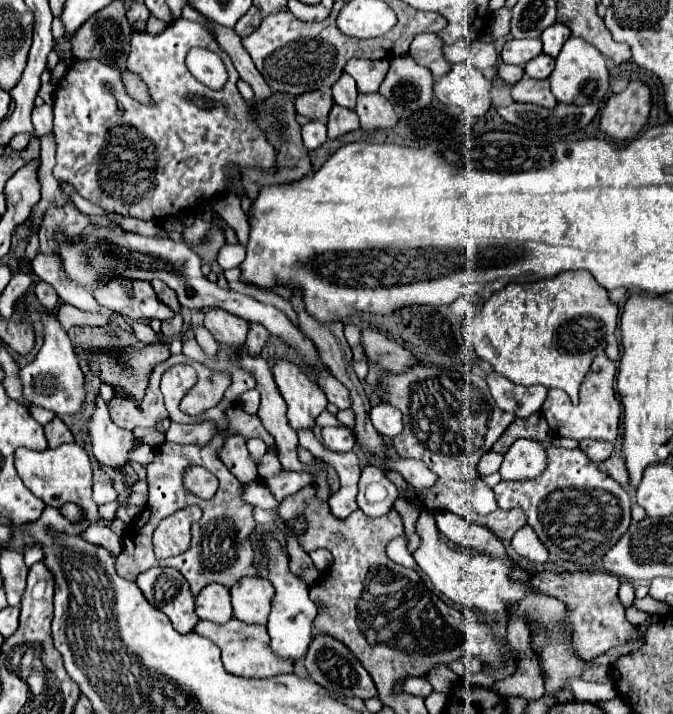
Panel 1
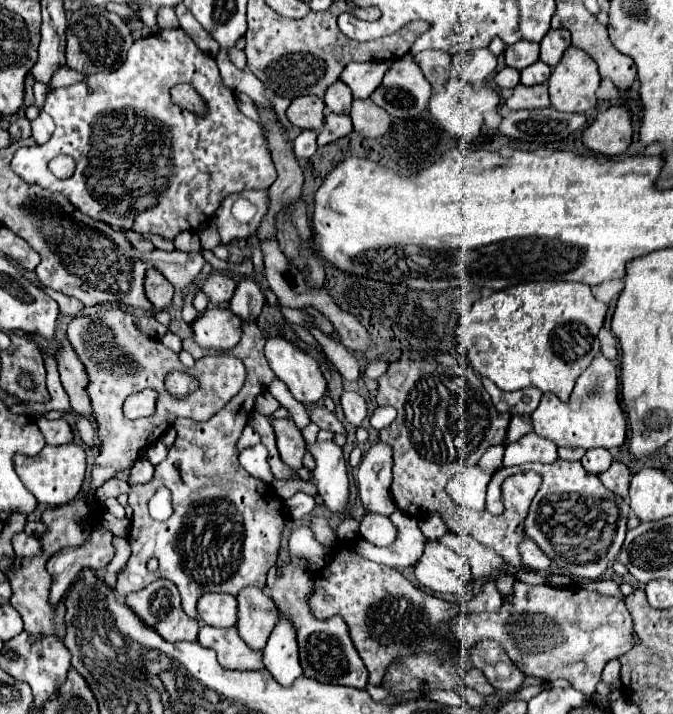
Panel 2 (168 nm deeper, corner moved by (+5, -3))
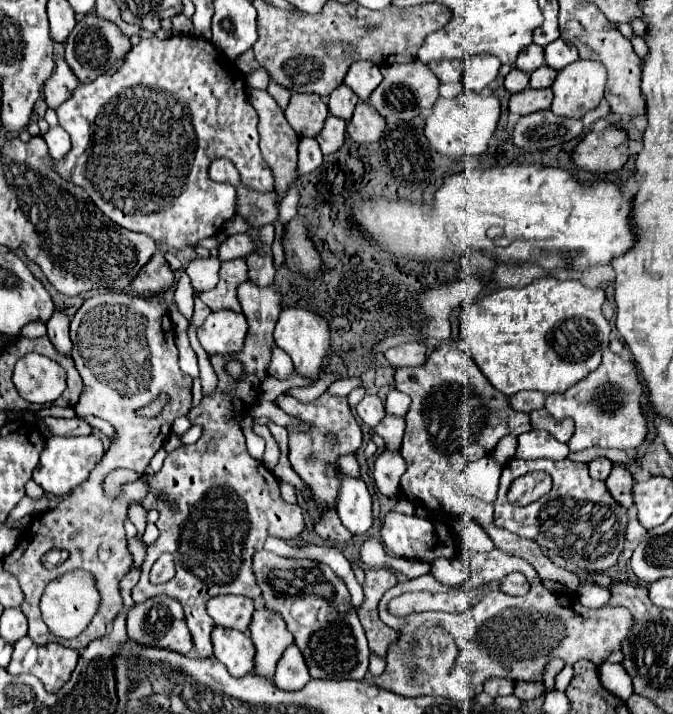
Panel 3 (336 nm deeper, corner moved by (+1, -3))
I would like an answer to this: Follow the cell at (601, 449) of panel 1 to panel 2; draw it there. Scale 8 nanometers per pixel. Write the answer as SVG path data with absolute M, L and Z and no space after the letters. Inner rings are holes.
M588 449L580 461L584 465L584 469L588 473L600 475L602 471L606 471L612 463L612 455L608 449Z

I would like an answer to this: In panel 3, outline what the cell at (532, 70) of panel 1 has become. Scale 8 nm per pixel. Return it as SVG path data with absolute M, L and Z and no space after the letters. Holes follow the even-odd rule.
M544 65L530 75L530 87L532 89L546 89L554 83L554 79L556 79L556 71L550 69L548 65Z

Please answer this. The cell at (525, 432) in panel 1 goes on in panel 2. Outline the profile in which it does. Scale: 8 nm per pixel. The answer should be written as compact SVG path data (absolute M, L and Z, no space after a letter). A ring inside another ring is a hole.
M512 415L510 419L510 425L508 425L508 433L506 433L506 439L504 439L504 447L518 441L522 435L530 433L532 431L532 419L530 415Z

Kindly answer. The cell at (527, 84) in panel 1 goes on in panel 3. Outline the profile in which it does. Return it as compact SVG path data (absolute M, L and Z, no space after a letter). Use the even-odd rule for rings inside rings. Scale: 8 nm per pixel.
M526 87L526 91L514 93L510 97L510 113L524 117L524 115L530 115L530 113L548 109L550 103L552 103L552 91L550 89L536 91L532 87Z

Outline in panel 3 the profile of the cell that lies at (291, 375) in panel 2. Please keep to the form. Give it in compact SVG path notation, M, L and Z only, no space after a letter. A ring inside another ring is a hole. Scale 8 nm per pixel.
M286 307L280 313L280 319L276 323L276 331L274 331L274 341L280 349L284 349L292 361L294 361L294 369L300 375L306 375L310 379L318 379L318 371L322 365L324 355L330 353L330 329L328 329L328 321L304 307Z

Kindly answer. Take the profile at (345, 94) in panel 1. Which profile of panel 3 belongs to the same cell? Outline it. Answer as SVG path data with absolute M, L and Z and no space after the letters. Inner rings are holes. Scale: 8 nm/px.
M340 85L336 91L330 93L330 101L328 101L328 109L332 115L344 119L344 121L350 121L352 117L352 111L358 103L358 97L356 93L350 91L350 87L346 85Z

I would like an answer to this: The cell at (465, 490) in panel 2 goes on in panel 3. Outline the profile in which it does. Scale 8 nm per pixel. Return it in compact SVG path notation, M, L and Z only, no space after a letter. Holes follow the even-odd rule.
M486 455L486 459L472 461L464 469L464 475L468 479L468 485L474 493L474 497L484 499L488 503L492 503L496 499L500 473L502 473L502 463L498 463L492 455Z

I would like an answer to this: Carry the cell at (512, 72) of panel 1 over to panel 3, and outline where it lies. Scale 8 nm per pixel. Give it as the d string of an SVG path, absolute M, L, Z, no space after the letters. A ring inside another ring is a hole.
M512 69L506 75L506 83L504 85L506 85L506 89L510 93L520 93L520 91L524 91L528 87L528 81L530 81L530 77L526 73L522 73L520 69Z

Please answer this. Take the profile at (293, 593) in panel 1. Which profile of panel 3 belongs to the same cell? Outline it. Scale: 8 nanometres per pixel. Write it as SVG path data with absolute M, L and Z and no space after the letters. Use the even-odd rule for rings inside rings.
M296 645L288 647L288 651L284 651L278 663L272 683L280 689L302 689L308 681L310 681L310 673L300 649Z

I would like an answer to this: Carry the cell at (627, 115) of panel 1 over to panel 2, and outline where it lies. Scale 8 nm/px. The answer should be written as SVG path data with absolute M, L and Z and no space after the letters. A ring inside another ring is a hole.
M610 105L604 113L598 113L594 123L584 131L582 135L582 141L584 145L594 151L594 153L600 153L600 155L606 155L606 157L614 157L614 155L620 155L624 153L630 143L632 143L632 113L630 113L630 107L628 105Z

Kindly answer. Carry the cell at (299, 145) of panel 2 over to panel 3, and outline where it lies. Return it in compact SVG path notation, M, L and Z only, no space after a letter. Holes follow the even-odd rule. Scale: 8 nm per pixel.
M302 137L298 151L300 151L300 157L298 157L298 173L300 175L312 173L322 165L324 157L322 157L322 151L320 151L320 145L316 139Z

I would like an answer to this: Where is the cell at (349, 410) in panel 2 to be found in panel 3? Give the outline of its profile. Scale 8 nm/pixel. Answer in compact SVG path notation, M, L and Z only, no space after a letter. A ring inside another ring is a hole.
M366 395L364 399L362 399L362 403L356 407L356 413L358 413L358 417L368 425L368 427L376 427L382 419L384 419L384 415L386 415L386 411L384 411L384 401L378 397L378 395Z

